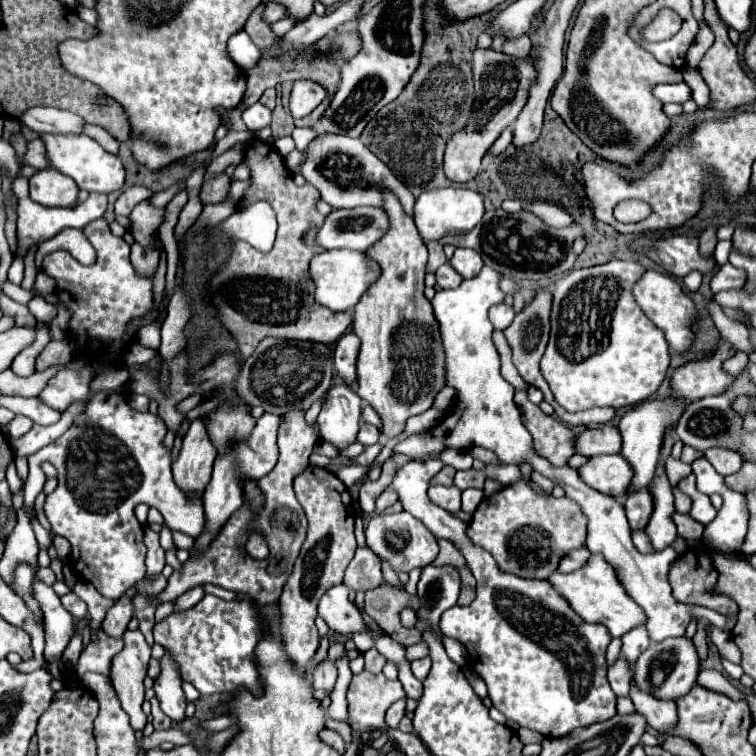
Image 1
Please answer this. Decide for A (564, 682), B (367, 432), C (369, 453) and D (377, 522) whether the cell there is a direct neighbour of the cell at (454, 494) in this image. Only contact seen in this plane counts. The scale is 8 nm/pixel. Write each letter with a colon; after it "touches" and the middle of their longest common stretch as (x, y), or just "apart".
A: touches (437, 504)
B: apart
C: apart
D: apart

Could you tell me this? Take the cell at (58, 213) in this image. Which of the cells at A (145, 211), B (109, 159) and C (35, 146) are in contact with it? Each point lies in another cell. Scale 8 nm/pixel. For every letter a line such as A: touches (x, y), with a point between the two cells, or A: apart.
A: apart
B: touches (98, 192)
C: apart

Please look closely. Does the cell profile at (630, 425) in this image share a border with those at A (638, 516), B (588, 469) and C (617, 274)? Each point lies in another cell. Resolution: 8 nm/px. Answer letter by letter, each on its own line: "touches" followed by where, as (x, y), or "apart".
A: touches (637, 492)
B: touches (630, 468)
C: touches (639, 403)

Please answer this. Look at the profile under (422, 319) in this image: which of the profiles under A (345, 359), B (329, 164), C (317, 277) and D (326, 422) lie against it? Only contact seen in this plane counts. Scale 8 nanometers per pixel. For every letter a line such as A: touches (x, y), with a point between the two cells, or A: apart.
A: touches (357, 354)
B: touches (396, 196)
C: touches (371, 282)
D: touches (358, 394)

